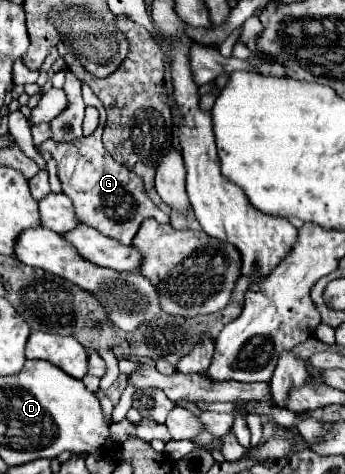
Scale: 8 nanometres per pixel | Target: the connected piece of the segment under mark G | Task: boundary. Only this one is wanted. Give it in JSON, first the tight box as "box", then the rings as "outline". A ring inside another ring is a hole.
{"box":[44,83,168,245],"outline":[[[82,83],[84,103],[92,105],[100,111],[100,125],[90,137],[74,139],[70,143],[54,143],[46,141],[44,145],[52,145],[52,157],[58,161],[58,179],[62,183],[62,191],[72,199],[74,213],[80,223],[98,229],[102,235],[122,241],[122,245],[130,245],[134,235],[140,229],[140,223],[148,217],[154,217],[160,223],[168,223],[168,215],[164,215],[146,195],[142,179],[112,159],[112,155],[102,145],[102,129],[104,129],[104,105],[92,93],[92,89]]]}

